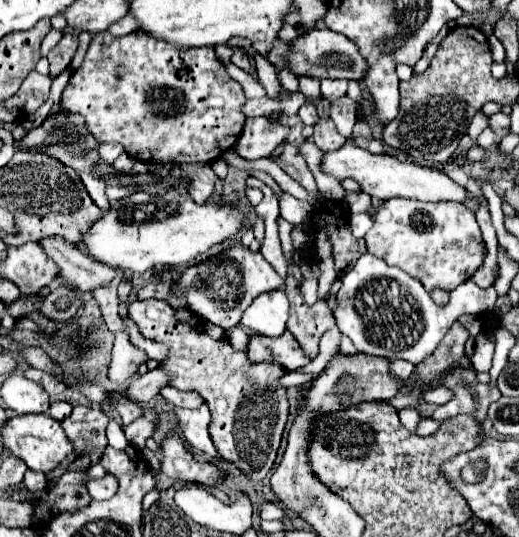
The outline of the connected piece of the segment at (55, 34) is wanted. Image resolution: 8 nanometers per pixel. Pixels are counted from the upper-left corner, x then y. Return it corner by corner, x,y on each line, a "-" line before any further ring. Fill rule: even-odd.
51,29
47,35
45,35
45,39
43,39
43,45
41,45
41,53
43,55
47,55
49,53
49,49
53,47
53,45
57,45
57,41
63,37
63,33
61,31
55,31
55,29

